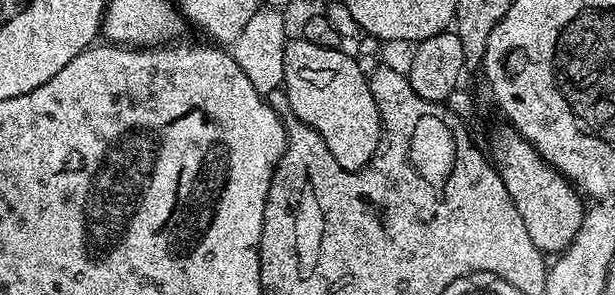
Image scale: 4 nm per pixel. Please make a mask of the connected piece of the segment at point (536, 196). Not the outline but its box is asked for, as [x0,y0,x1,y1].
[489,124,583,256]

